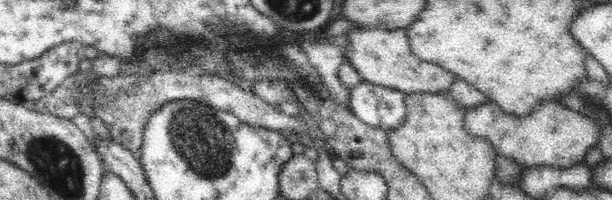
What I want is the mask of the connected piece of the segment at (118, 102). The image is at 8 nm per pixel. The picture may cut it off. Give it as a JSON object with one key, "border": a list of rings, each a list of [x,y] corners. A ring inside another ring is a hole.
{"border":[[[89,70],[77,72],[68,76],[53,92],[39,100],[30,103],[31,110],[41,114],[53,114],[59,118],[72,120],[76,114],[86,114],[88,117],[101,118],[108,127],[111,138],[131,152],[139,152],[144,140],[144,128],[156,110],[171,101],[197,101],[237,115],[241,122],[251,126],[265,127],[289,133],[293,130],[304,132],[306,128],[299,123],[303,119],[298,114],[287,115],[278,111],[276,106],[263,102],[245,85],[240,85],[235,79],[219,75],[200,74],[196,71],[163,70],[151,74],[114,75],[113,78],[100,77]]]}

